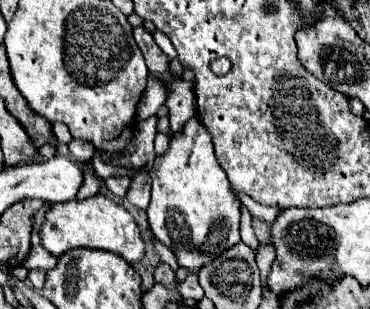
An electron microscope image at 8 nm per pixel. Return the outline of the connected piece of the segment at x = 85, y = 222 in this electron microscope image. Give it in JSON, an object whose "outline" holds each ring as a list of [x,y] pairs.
{"outline":[[[96,194],[86,200],[68,200],[64,204],[52,204],[44,216],[44,224],[40,228],[42,246],[52,254],[60,256],[72,248],[100,248],[120,254],[126,262],[138,262],[144,256],[144,242],[140,238],[140,230],[132,218],[132,214],[116,204],[114,200]]]}

